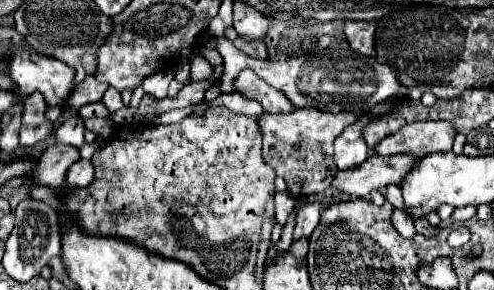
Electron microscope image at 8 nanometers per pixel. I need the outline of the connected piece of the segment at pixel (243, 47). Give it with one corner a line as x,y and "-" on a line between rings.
239,36
233,44
235,44
241,52
245,52
247,56
251,56
251,58
263,58
263,60
269,58
269,50
267,50
267,46
265,46
263,42
247,42
243,36

